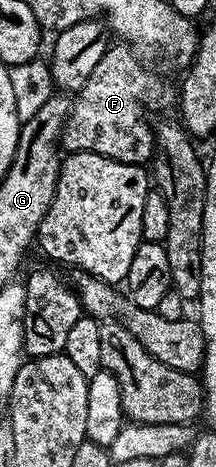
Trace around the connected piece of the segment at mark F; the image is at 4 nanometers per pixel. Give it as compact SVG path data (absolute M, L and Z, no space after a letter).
M124 42L110 43L95 70L91 70L91 78L76 89L59 141L66 153L94 152L115 162L142 166L154 159L155 128L145 117L145 104L163 99L165 88L137 61L133 52L136 51Z

